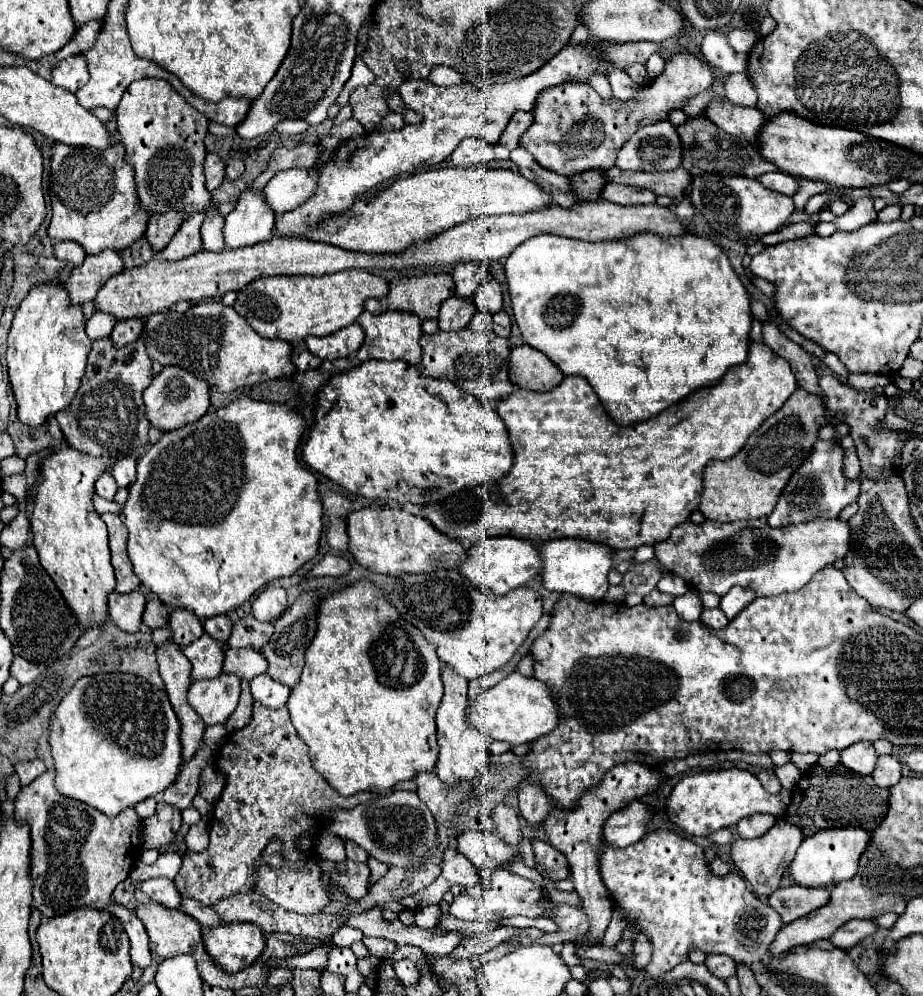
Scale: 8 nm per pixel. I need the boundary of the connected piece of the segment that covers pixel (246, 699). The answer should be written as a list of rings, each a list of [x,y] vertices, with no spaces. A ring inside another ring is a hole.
[[[242,685],[242,695],[240,695],[239,703],[232,717],[226,721],[226,729],[230,733],[234,733],[236,729],[242,729],[252,716],[253,698],[250,695],[250,687]]]

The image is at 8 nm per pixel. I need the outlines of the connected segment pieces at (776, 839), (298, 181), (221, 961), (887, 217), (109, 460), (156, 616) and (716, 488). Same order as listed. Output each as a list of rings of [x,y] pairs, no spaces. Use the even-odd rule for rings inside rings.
[[[776,821],[776,825],[756,839],[738,839],[732,843],[732,861],[742,873],[742,877],[754,887],[758,897],[768,897],[772,891],[778,889],[784,869],[788,861],[792,861],[792,853],[796,853],[800,841],[804,841],[804,831],[798,825],[790,825],[786,821]]]
[[[312,169],[280,171],[262,189],[264,191],[262,195],[264,195],[266,205],[276,215],[280,215],[304,203],[308,199],[308,193],[312,193],[312,185],[316,185],[314,181],[316,177],[312,177]]]
[[[254,923],[202,927],[202,939],[208,955],[228,973],[252,965],[266,947],[266,937]]]
[[[895,203],[887,205],[877,213],[877,220],[881,222],[890,222],[900,218],[902,204]]]
[[[66,445],[42,461],[40,481],[32,487],[32,545],[82,627],[102,625],[106,619],[106,597],[116,585],[110,565],[108,531],[92,501],[96,479],[108,473],[114,461],[114,457],[92,457]]]
[[[150,597],[144,609],[144,617],[142,617],[144,625],[150,629],[156,627],[166,627],[168,625],[168,607],[164,603],[160,603],[160,599]]]
[[[796,389],[780,411],[770,415],[748,439],[744,449],[726,459],[710,461],[704,469],[704,491],[700,511],[706,519],[736,521],[736,519],[760,519],[772,513],[780,493],[794,475],[794,471],[808,459],[814,443],[820,439],[820,429],[828,425],[824,401],[820,395]]]

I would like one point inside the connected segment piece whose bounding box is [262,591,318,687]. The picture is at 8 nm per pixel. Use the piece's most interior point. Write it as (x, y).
(293, 631)

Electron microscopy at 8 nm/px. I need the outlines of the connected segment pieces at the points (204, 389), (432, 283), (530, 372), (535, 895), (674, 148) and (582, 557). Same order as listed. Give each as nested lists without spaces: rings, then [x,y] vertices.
[[[164,367],[144,391],[146,415],[154,427],[160,431],[172,431],[184,427],[186,423],[198,421],[210,407],[210,385],[204,379],[192,377],[190,371],[182,367]]]
[[[424,273],[416,277],[400,277],[390,281],[386,299],[368,299],[366,311],[408,311],[424,319],[436,319],[440,303],[454,295],[454,279],[450,273]]]
[[[530,345],[512,349],[510,381],[528,391],[550,391],[564,379],[562,371],[540,351]]]
[[[498,867],[494,871],[492,877],[492,885],[488,891],[484,891],[482,897],[470,897],[466,893],[454,897],[454,901],[450,903],[448,913],[456,919],[464,919],[464,921],[480,921],[480,923],[488,923],[488,921],[498,921],[504,917],[514,917],[514,915],[524,915],[524,917],[542,917],[548,913],[548,905],[542,903],[542,887],[532,883],[530,879],[518,877],[514,873],[510,873],[504,867]]]
[[[670,121],[638,129],[620,149],[616,167],[628,171],[670,171],[682,163],[682,141]]]
[[[554,539],[540,545],[544,557],[542,581],[550,591],[572,593],[584,601],[602,601],[608,591],[608,571],[612,569],[612,547],[588,539]]]

